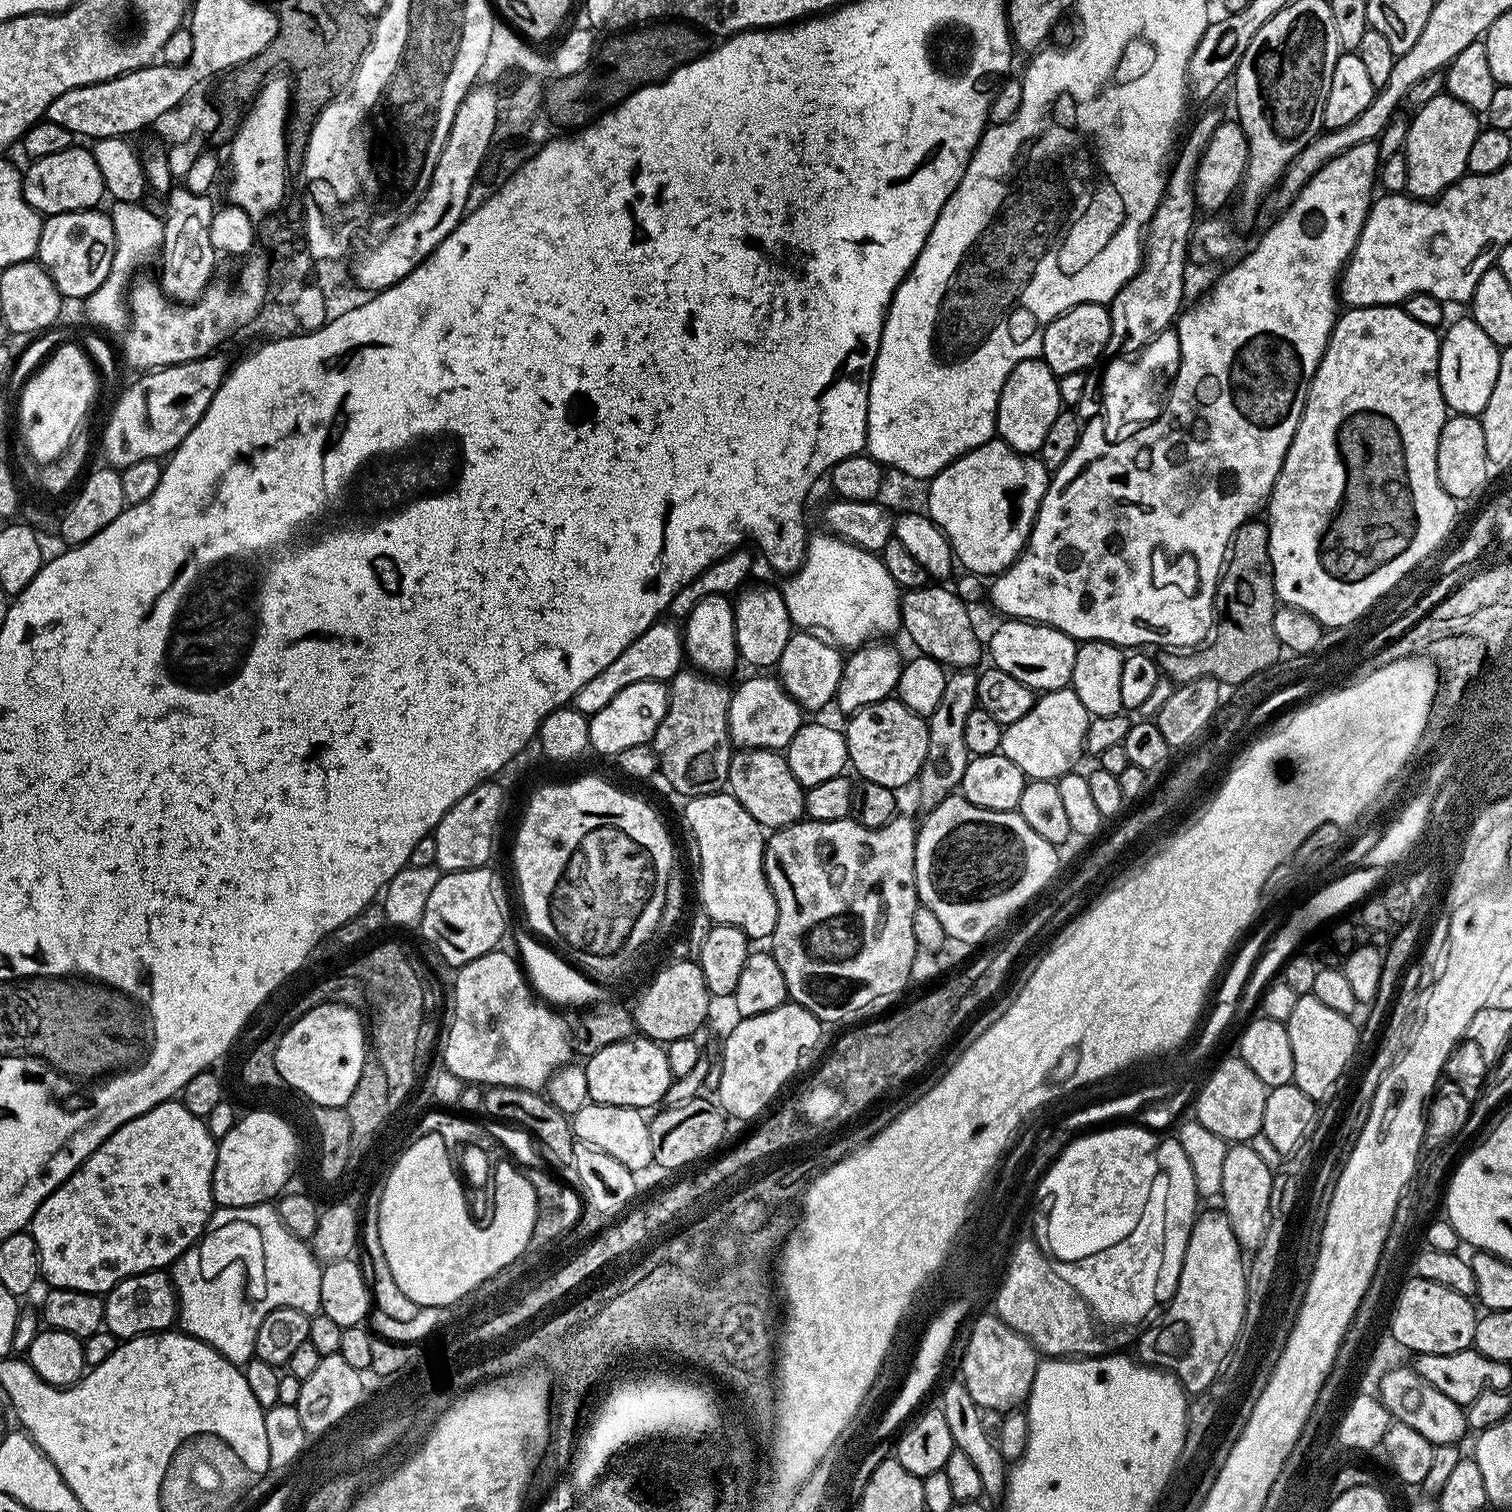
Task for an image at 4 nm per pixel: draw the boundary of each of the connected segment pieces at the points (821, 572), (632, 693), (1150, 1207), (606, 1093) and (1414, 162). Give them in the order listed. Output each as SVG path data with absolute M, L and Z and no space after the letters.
M831 534L813 535L808 542L804 561L798 571L791 573L782 585L786 610L791 623L800 630L819 630L827 634L841 649L855 650L877 638L888 638L901 627L900 597L902 590L890 578L886 566L875 552L868 552Z
M659 680L634 682L618 690L618 694L614 694L614 698L610 698L602 710L588 717L589 749L600 756L615 758L622 754L622 750L630 750L630 746L648 744L666 714L667 705L668 684Z
M1152 1188L1144 1196L1142 1218L1114 1246L1090 1254L1090 1258L1066 1260L1055 1265L1058 1278L1066 1282L1074 1291L1084 1298L1088 1310L1097 1321L1124 1328L1138 1320L1147 1321L1152 1307L1158 1304L1156 1287L1158 1286L1158 1266L1162 1266L1162 1254L1166 1246L1162 1242L1162 1214L1166 1211L1166 1194L1162 1188Z
M639 1034L598 1050L598 1054L587 1057L583 1069L591 1103L630 1106L641 1110L655 1109L663 1101L666 1090L670 1090L674 1079L665 1045Z
M1447 94L1415 109L1408 126L1408 137L1402 149L1408 159L1407 191L1416 198L1435 198L1468 172L1470 146L1482 127L1477 113L1471 112L1458 98Z

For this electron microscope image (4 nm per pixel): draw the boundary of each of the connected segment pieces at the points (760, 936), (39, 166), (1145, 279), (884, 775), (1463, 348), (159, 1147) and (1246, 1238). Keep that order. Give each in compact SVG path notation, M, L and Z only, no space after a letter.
M727 790L693 796L684 808L684 820L692 831L696 852L700 855L700 904L709 921L729 924L747 934L749 941L767 941L778 922L778 906L764 873L765 829Z
M73 146L71 148L67 148L66 150L62 150L62 154L50 154L49 156L42 158L41 160L32 160L29 165L29 168L27 169L25 167L22 172L24 178L24 197L26 198L26 202L30 202L30 206L35 212L39 212L44 216L53 216L54 214L62 214L63 212L77 212L78 210L82 210L83 208L97 207L97 205L101 203L99 200L102 198L105 199L106 193L104 190L102 170L98 170L98 162L96 161L96 156L93 155L93 153L88 153L84 148Z
M1206 109L1193 122L1188 137L1185 140L1183 137L1175 153L1174 163L1166 176L1160 204L1154 210L1142 237L1140 270L1134 274L1134 278L1130 278L1130 282L1126 282L1126 286L1122 286L1122 290L1118 290L1118 294L1114 294L1112 303L1107 305L1110 314L1110 338L1106 338L1104 347L1105 361L1135 357L1159 332L1173 327L1174 321L1185 307L1184 271L1190 268L1188 243L1192 237L1192 229L1198 223L1196 171L1206 146L1210 146L1210 138L1214 138L1214 130L1218 130L1221 122L1222 116L1214 109Z
M898 698L879 700L847 717L848 728L843 729L848 747L848 763L860 775L861 781L869 780L878 786L886 786L893 790L901 790L908 783L917 779L923 760L926 758L928 722L925 717L914 714L914 710L907 708Z
M1465 318L1450 324L1448 333L1443 333L1440 341L1440 385L1444 403L1453 413L1479 416L1486 402L1490 402L1490 390L1494 390L1498 378L1501 349L1474 319Z
M173 1098L154 1106L146 1114L134 1118L130 1122L123 1124L118 1131L110 1134L98 1150L94 1150L80 1163L79 1168L57 1188L50 1193L45 1200L40 1203L38 1210L32 1215L30 1231L34 1242L38 1246L40 1255L40 1271L43 1279L53 1288L73 1288L83 1292L94 1292L97 1294L106 1294L116 1284L121 1284L126 1278L137 1276L143 1272L154 1272L167 1269L176 1263L180 1256L189 1246L197 1243L204 1234L204 1229L208 1226L208 1218L214 1211L214 1201L212 1199L212 1175L216 1165L216 1146L217 1141L208 1132L208 1125L203 1119L180 1103L179 1099Z
M1236 1142L1226 1150L1226 1159L1222 1165L1222 1186L1220 1187L1220 1196L1224 1204L1222 1210L1228 1215L1230 1226L1234 1230L1234 1238L1244 1250L1259 1249L1270 1232L1270 1221L1268 1211L1270 1210L1270 1186L1272 1185L1273 1169L1266 1166L1266 1162L1262 1162L1262 1158L1258 1158L1258 1154L1254 1154L1251 1143Z

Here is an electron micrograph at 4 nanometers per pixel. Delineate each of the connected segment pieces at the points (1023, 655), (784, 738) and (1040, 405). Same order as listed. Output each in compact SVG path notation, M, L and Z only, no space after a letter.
M1005 619L986 640L986 652L992 655L991 663L1006 670L1010 678L1018 678L1037 693L1053 692L1059 688L1069 687L1074 674L1074 658L1077 641L1067 636L1062 630L1045 624L1034 624L1031 620Z
M756 674L749 680L732 688L730 698L730 714L728 715L728 733L737 749L771 748L773 750L787 749L790 738L798 734L806 716L798 702L790 698L790 694L780 685L775 675Z
M1040 358L1018 362L1018 366L1010 370L1010 378L1006 378L1006 386L1002 386L1002 394L996 403L996 436L1015 452L1039 453L1042 438L1046 438L1060 411L1060 382L1050 366Z

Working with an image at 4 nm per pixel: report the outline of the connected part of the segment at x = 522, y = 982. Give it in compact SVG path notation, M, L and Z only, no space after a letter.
M500 951L487 952L482 954L482 958L474 958L468 964L459 965L456 989L452 992L452 1025L449 1028L447 1025L442 1040L443 1067L465 1085L510 1086L540 1092L549 1078L573 1059L570 1024L556 1013L559 1011L537 999L517 957L507 956Z

